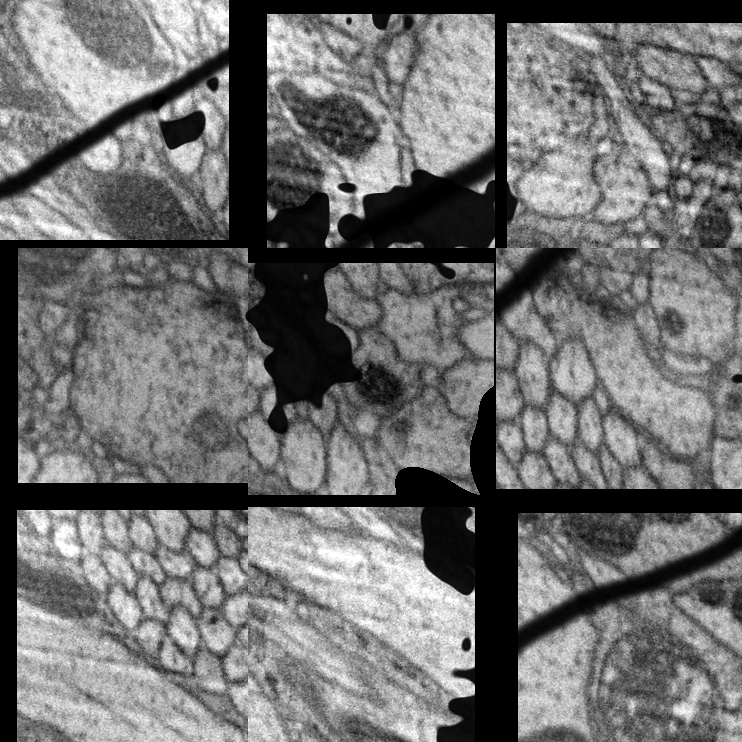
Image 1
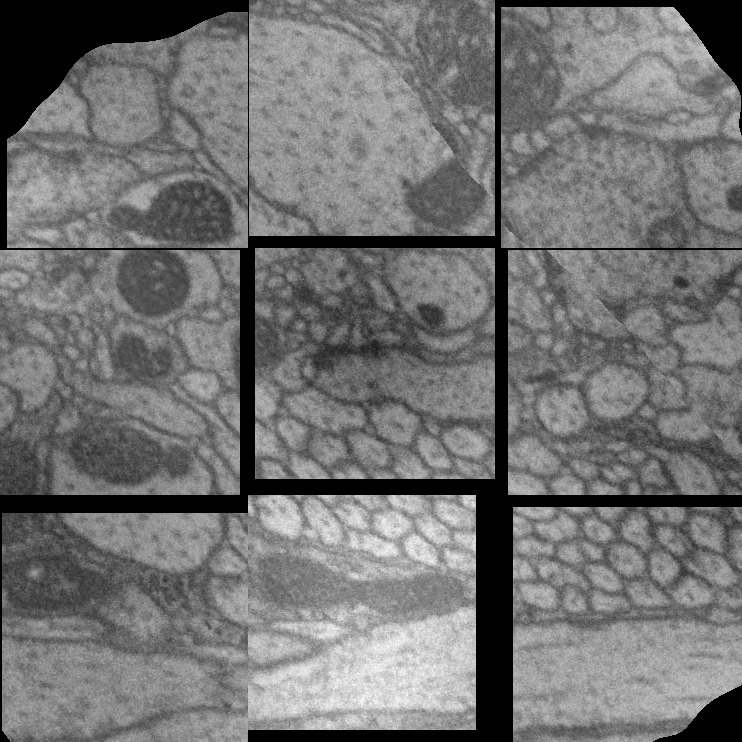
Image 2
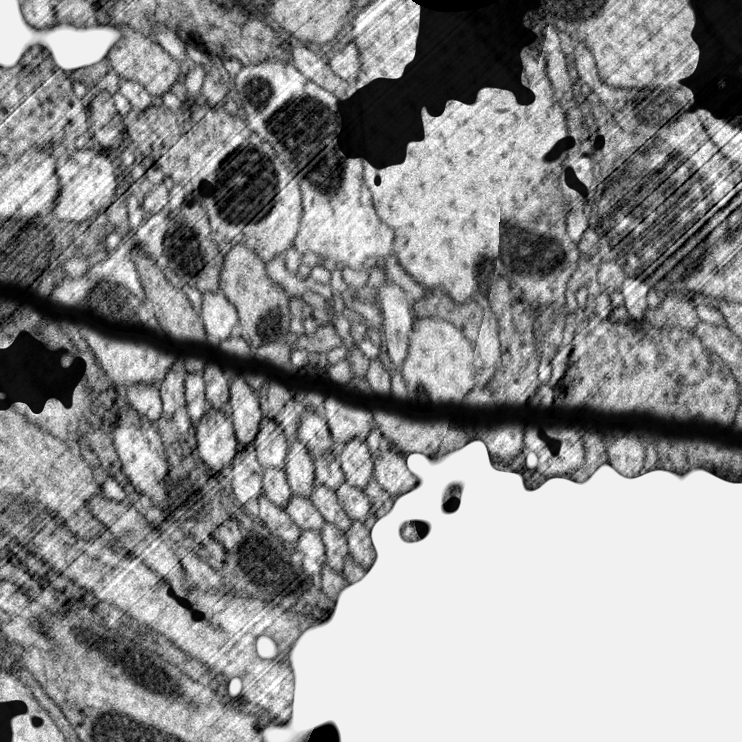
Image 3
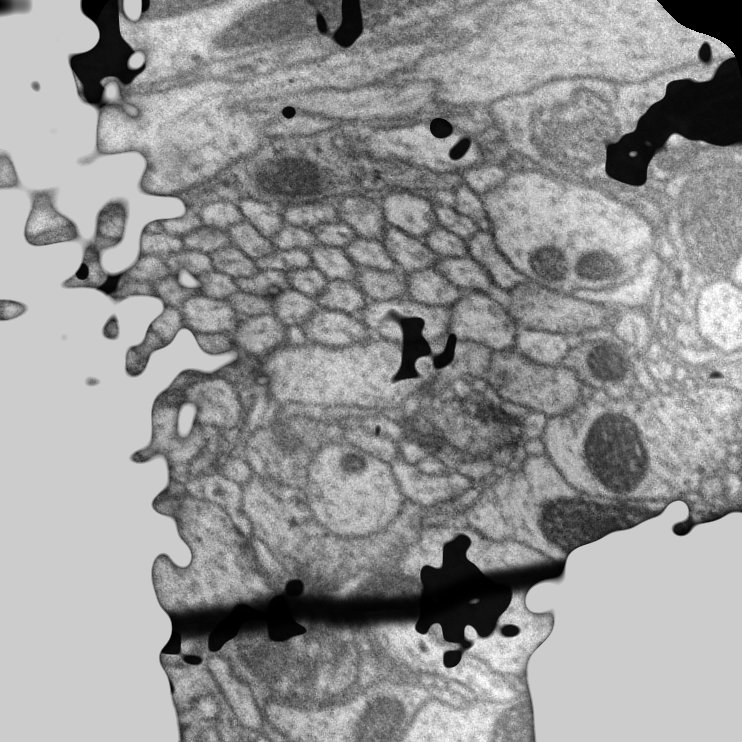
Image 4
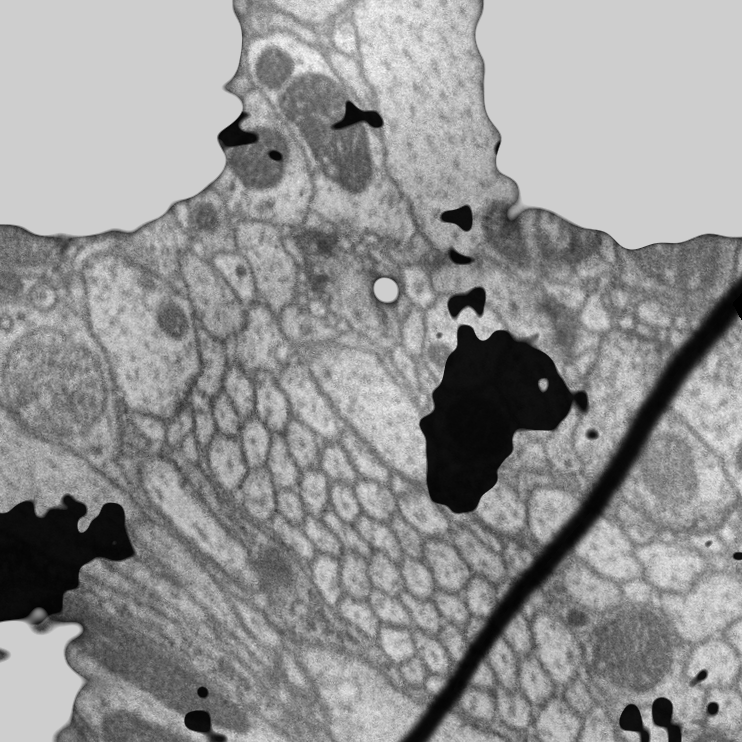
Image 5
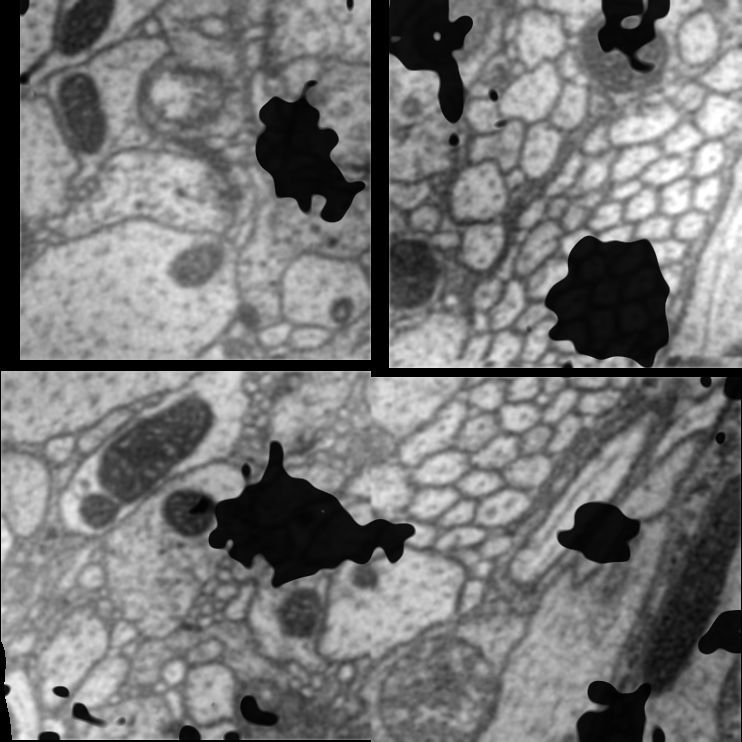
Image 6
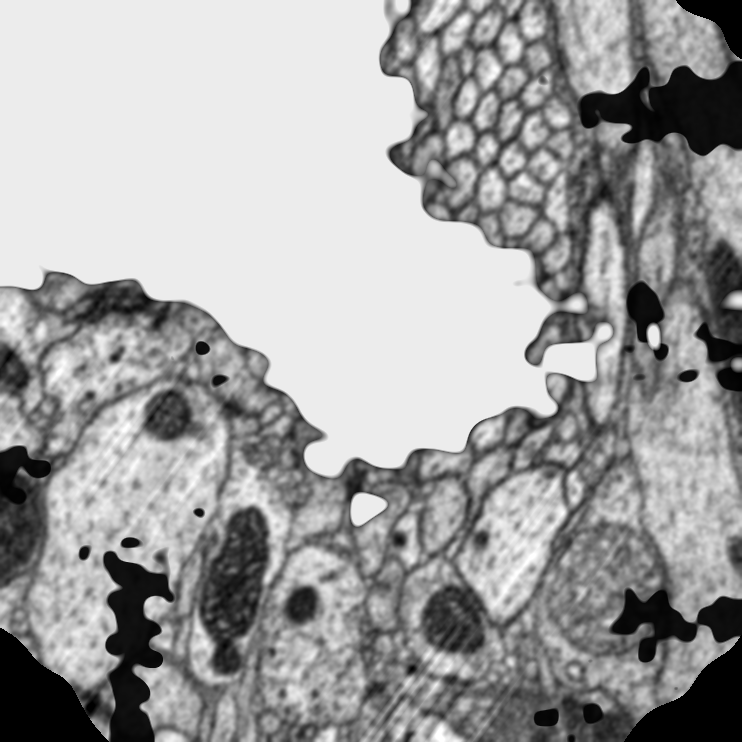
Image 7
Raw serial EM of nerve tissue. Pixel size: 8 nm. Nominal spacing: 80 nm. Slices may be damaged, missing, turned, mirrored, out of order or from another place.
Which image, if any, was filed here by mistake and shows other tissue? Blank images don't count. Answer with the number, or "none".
none

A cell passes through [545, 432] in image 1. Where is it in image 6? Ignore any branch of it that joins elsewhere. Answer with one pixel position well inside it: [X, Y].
[516, 417]

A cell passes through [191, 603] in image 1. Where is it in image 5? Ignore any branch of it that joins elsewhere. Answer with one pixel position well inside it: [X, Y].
[453, 637]

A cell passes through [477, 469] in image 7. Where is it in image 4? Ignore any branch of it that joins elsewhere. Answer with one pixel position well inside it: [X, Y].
[481, 248]

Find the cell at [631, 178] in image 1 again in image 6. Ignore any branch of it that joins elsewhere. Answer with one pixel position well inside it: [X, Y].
[210, 694]

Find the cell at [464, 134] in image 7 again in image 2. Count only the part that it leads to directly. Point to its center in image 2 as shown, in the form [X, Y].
[569, 489]

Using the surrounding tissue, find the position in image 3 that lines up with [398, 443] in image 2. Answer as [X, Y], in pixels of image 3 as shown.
[331, 425]

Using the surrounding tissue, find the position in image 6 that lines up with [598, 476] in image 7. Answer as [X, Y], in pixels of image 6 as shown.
[501, 599]

